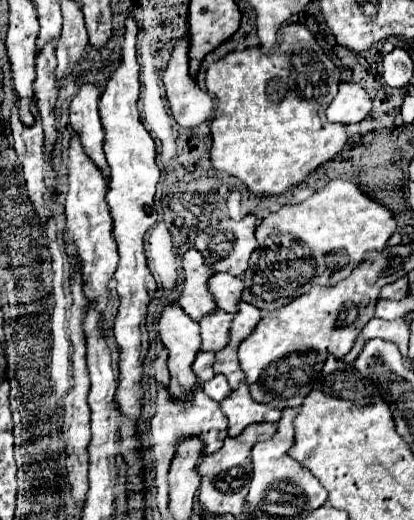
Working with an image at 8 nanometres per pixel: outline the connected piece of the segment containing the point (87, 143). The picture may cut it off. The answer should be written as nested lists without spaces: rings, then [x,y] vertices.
[[[82,84],[80,92],[70,104],[70,126],[78,134],[82,148],[88,158],[104,172],[108,178],[110,170],[106,166],[106,156],[102,150],[102,122],[98,114],[98,90],[92,84]]]

